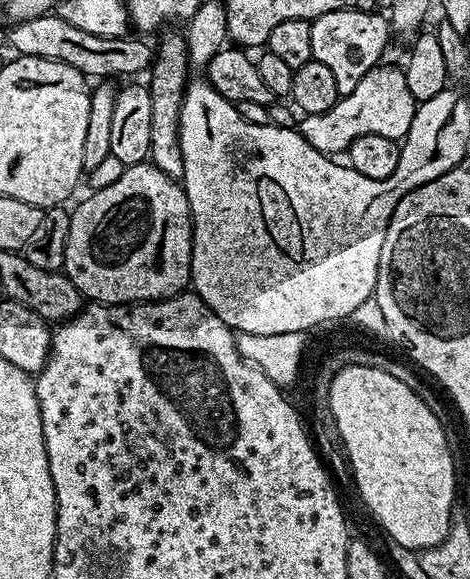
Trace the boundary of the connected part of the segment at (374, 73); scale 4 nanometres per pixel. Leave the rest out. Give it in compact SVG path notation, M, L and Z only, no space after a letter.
M382 62L363 78L359 78L359 86L351 90L351 94L340 97L331 110L323 114L302 115L299 131L304 140L315 150L326 156L336 157L337 152L344 153L355 142L355 138L363 138L363 134L379 134L383 138L404 141L407 130L411 130L411 122L415 118L415 110L419 101L407 87L407 78L400 67L392 68L388 62Z

